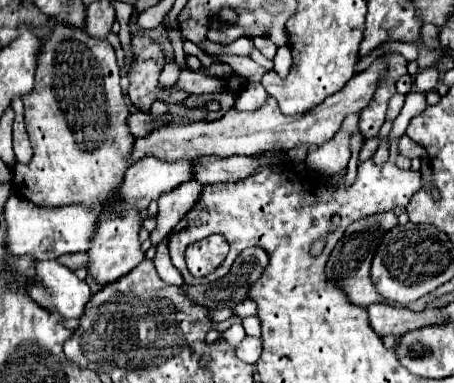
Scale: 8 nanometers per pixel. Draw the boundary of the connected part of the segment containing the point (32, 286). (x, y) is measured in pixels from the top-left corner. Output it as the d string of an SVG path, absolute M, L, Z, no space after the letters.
M37 261L35 269L41 279L29 281L29 295L39 305L59 311L65 319L79 319L91 297L87 281L79 281L73 271L57 261Z

